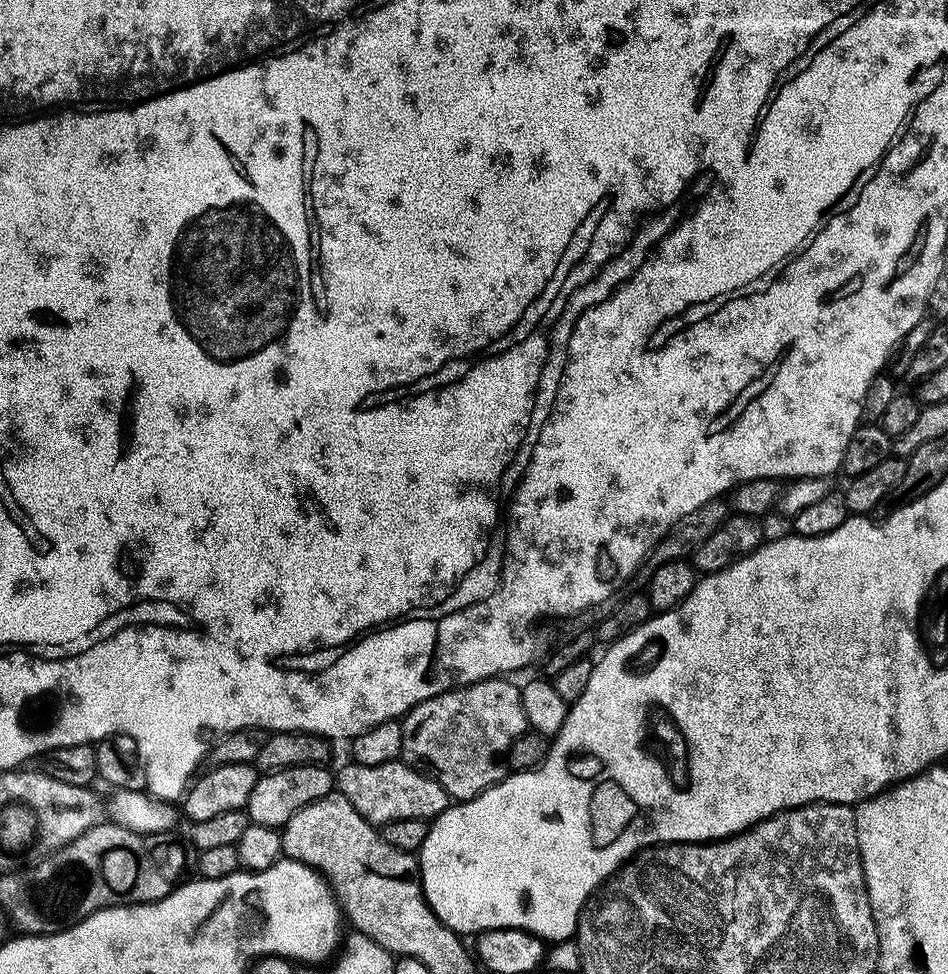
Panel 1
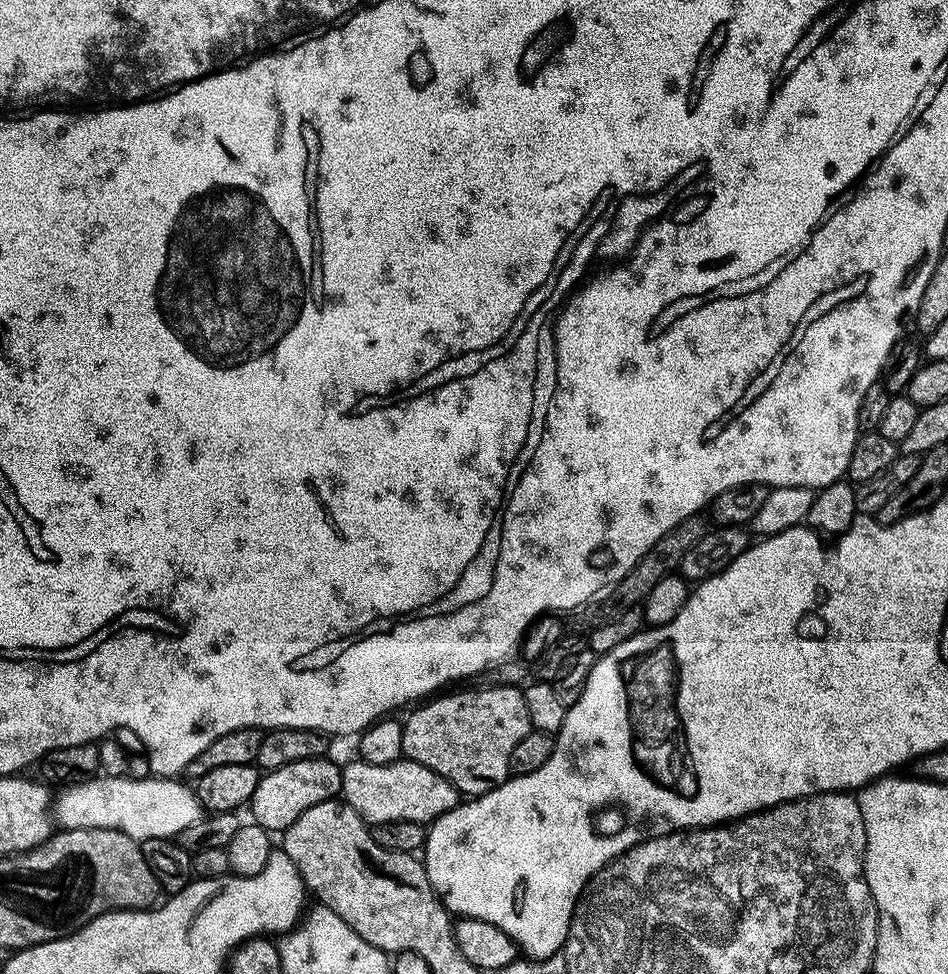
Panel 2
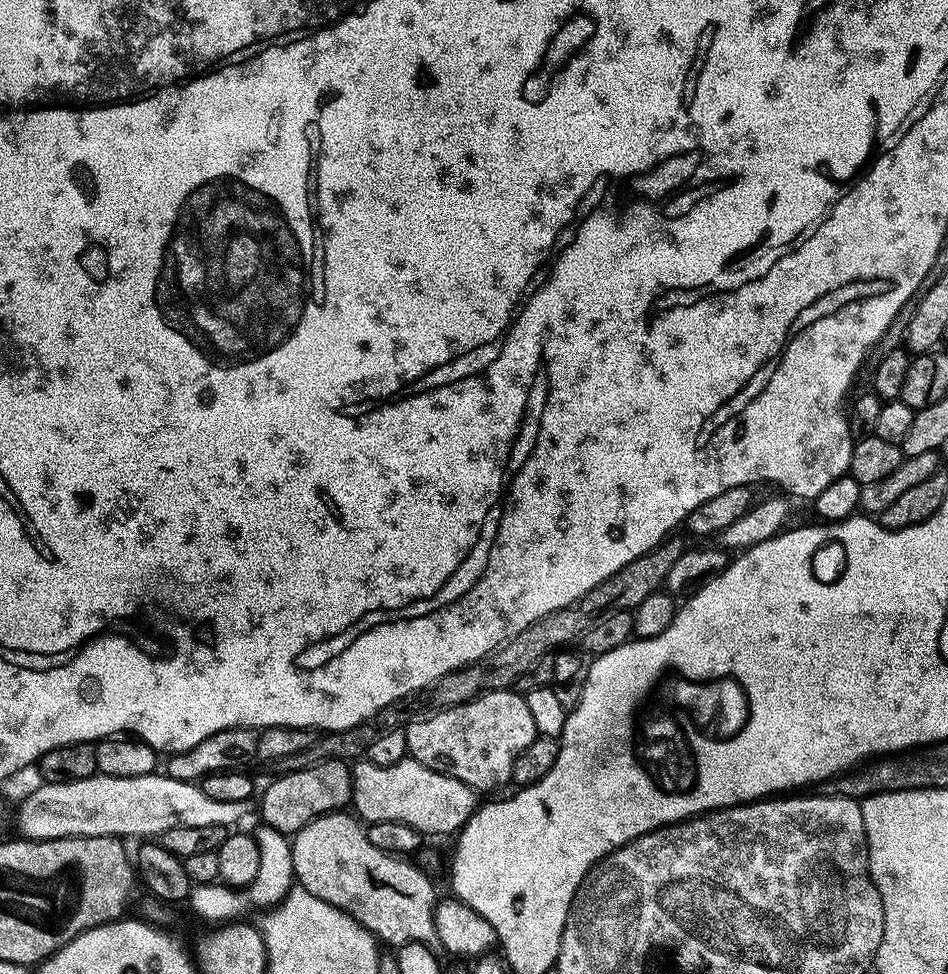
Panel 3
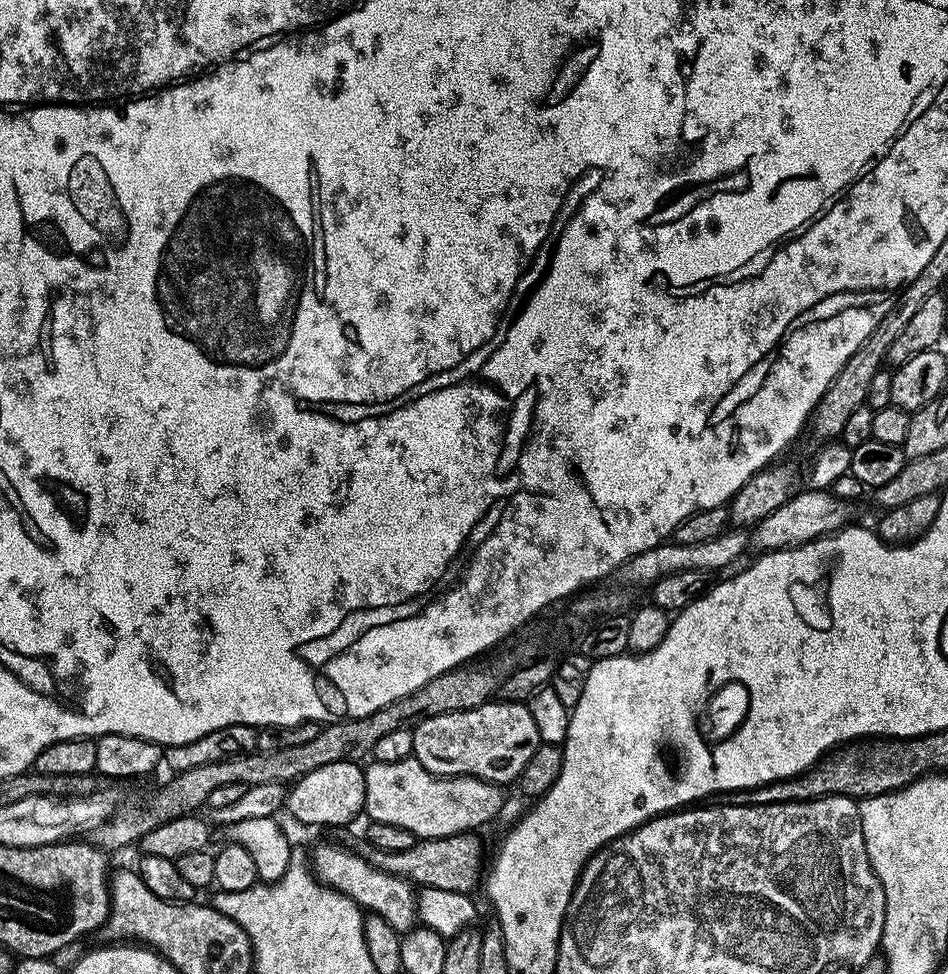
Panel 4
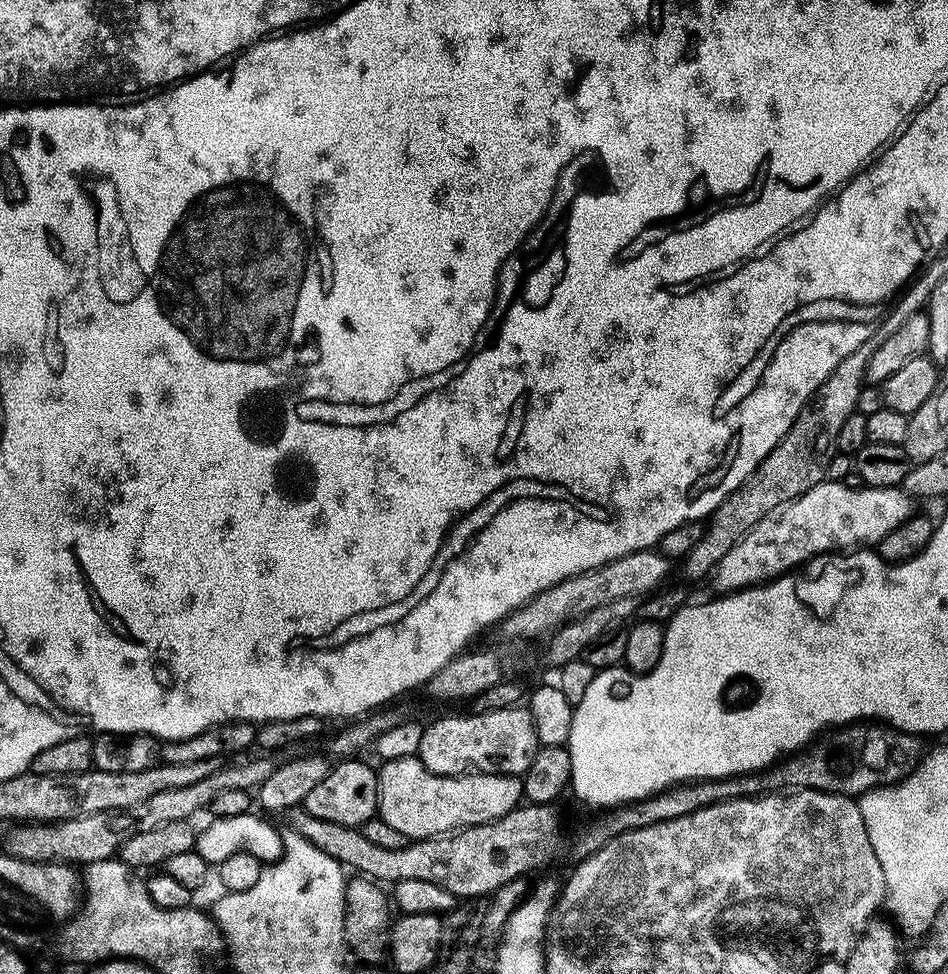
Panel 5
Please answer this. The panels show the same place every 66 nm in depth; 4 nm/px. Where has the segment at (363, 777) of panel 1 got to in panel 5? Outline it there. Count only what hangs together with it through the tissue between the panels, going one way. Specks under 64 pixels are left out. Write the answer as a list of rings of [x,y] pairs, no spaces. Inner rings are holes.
[[[419,757],[387,761],[382,767],[378,774],[380,818],[401,830],[412,842],[500,820],[516,811],[525,797],[524,784],[519,777],[480,773],[461,777],[436,776],[426,770]]]

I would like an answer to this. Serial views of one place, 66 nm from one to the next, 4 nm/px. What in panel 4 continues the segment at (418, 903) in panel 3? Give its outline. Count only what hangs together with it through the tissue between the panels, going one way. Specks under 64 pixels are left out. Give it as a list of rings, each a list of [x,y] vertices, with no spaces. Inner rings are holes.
[[[324,844],[316,852],[314,871],[322,884],[349,896],[365,913],[380,916],[399,934],[412,931],[418,924],[416,901],[418,892],[407,880],[378,870],[364,859],[359,851],[339,848],[336,844]]]

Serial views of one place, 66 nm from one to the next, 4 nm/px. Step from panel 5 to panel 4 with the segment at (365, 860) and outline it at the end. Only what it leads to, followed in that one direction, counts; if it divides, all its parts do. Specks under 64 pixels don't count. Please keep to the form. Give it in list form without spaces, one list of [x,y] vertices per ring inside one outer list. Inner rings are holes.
[[[465,834],[465,835],[459,835],[454,837],[446,837],[446,838],[438,838],[437,840],[423,840],[423,839],[417,839],[415,846],[411,850],[402,850],[402,854],[386,854],[382,850],[378,850],[373,846],[372,844],[369,844],[367,842],[361,843],[362,846],[359,845],[358,851],[361,856],[364,857],[364,859],[370,861],[370,863],[373,864],[375,868],[378,870],[382,870],[386,874],[390,874],[391,876],[397,876],[398,878],[402,878],[403,880],[407,880],[409,884],[415,886],[417,889],[422,888],[433,888],[434,890],[454,890],[455,892],[467,892],[469,894],[475,893],[475,888],[479,886],[481,887],[482,884],[482,873],[485,871],[486,868],[486,860],[484,864],[484,844],[482,841],[479,840],[479,835],[476,834]]]

